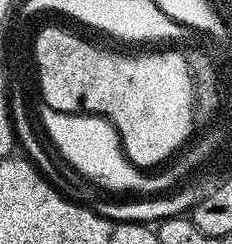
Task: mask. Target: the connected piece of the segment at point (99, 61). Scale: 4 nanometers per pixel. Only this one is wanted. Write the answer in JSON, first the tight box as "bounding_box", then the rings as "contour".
{"bounding_box":[38,30,195,169],"contour":[[[49,30],[41,34],[38,39],[38,64],[40,64],[40,81],[42,87],[46,87],[45,99],[50,99],[50,103],[54,103],[54,109],[58,110],[63,107],[70,107],[70,113],[73,115],[100,115],[102,118],[107,119],[118,131],[118,134],[121,135],[122,148],[126,151],[126,156],[138,167],[154,169],[159,165],[165,164],[167,162],[165,159],[168,158],[169,155],[175,154],[174,156],[177,156],[179,152],[187,146],[188,140],[186,141],[186,138],[189,137],[190,130],[195,130],[195,82],[191,78],[187,56],[185,54],[181,55],[178,51],[150,51],[147,55],[113,55],[112,52],[104,51],[104,49],[98,45],[93,51],[90,51],[84,46],[84,43],[79,43],[77,39],[72,39],[68,35],[62,35],[60,31]]]}

